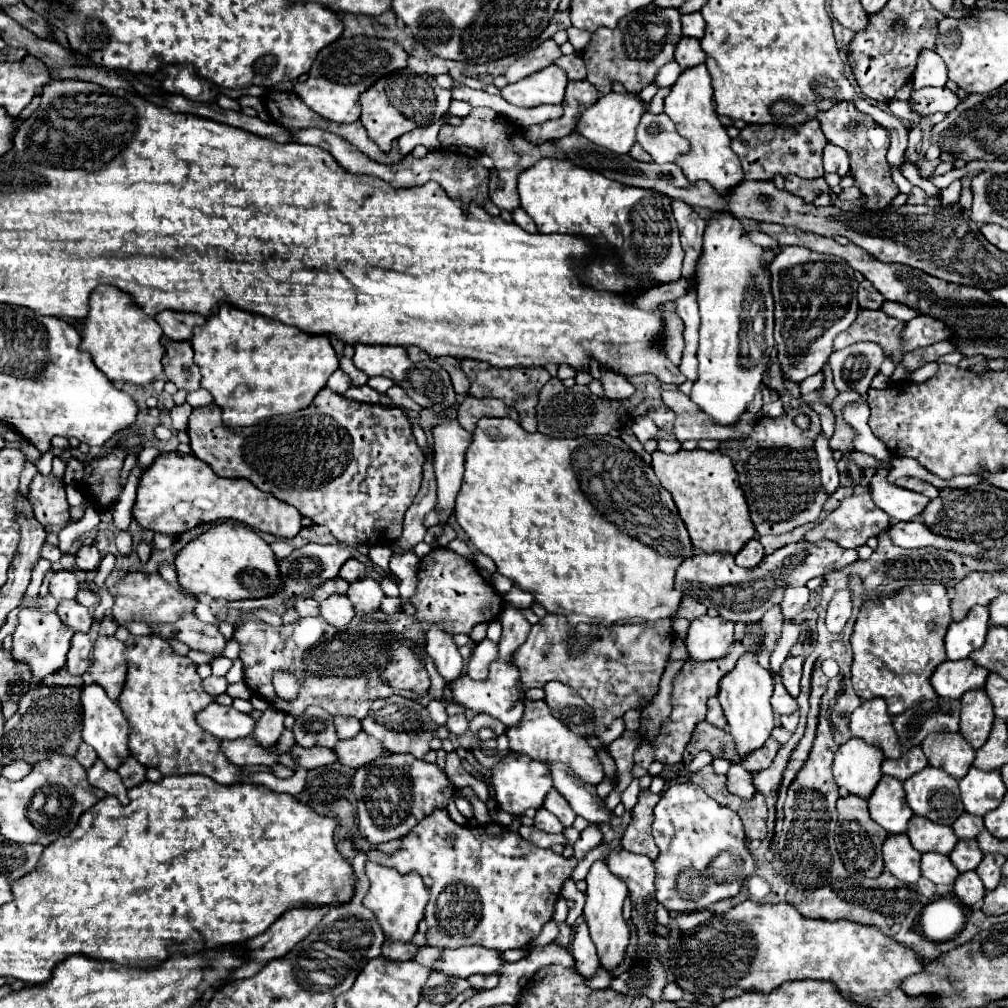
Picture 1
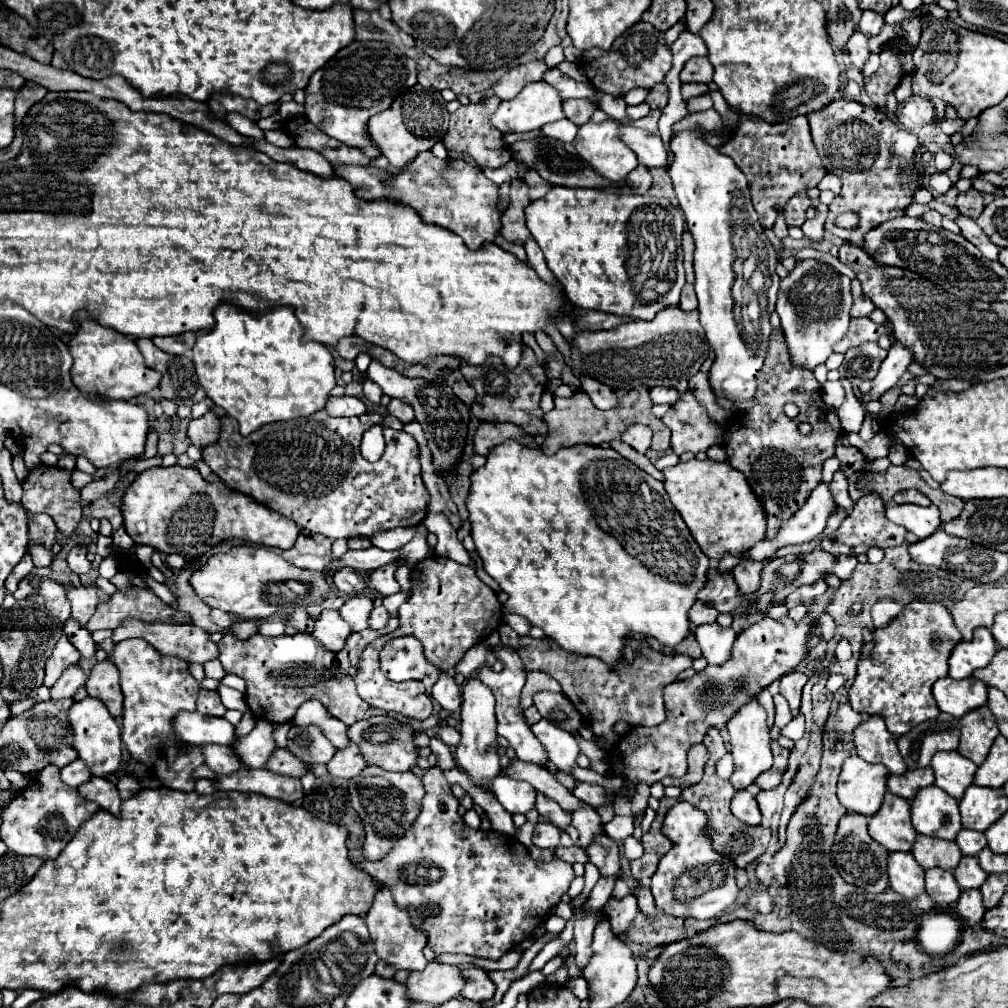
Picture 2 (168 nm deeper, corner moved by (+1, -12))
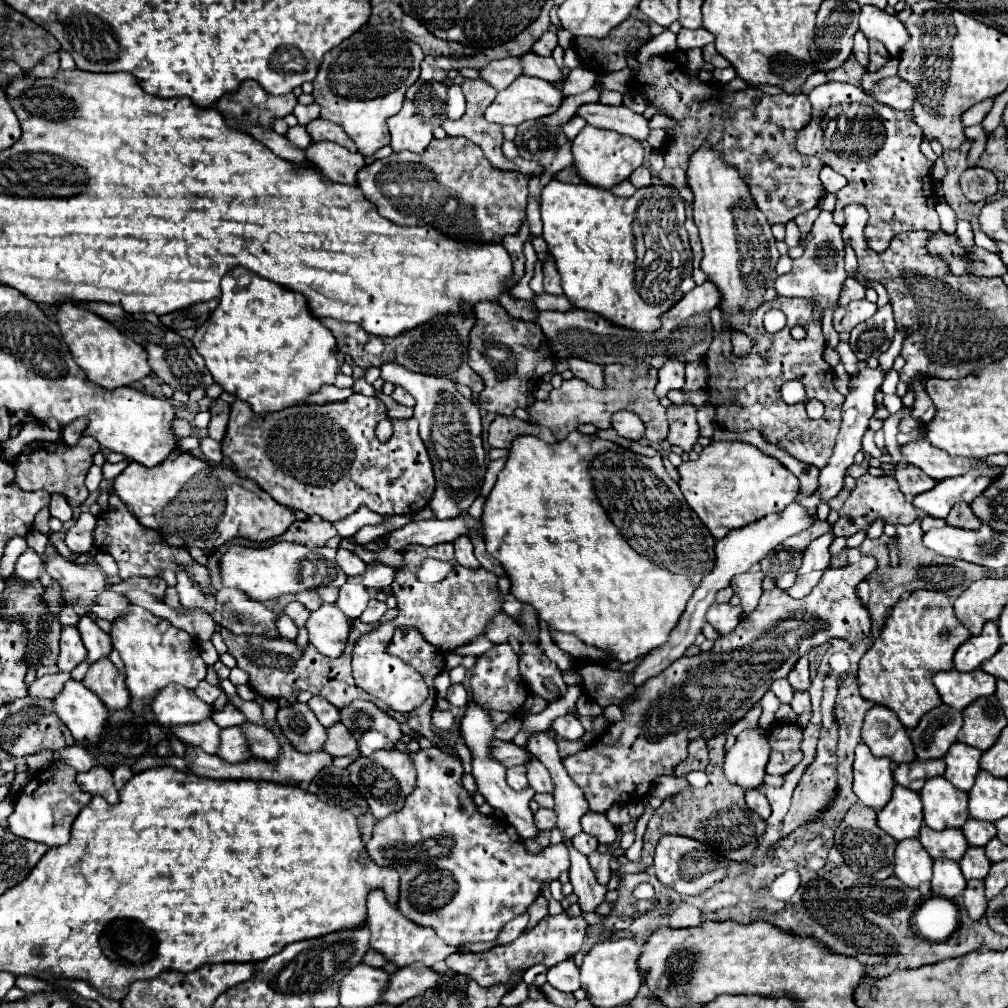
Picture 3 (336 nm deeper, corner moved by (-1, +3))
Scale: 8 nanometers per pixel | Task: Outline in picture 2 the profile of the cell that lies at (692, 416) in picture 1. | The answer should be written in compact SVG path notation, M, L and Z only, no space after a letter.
M687 387L685 395L671 405L663 423L671 429L671 449L677 455L707 451L723 435L723 429L709 419L701 401L693 395L693 387Z

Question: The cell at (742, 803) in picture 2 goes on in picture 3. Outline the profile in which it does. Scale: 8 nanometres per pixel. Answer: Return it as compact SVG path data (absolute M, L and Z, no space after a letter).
M751 788L751 790L747 790L747 792L745 792L745 802L747 802L747 806L749 806L751 810L755 810L759 816L763 816L765 820L769 818L771 808L769 808L769 802L767 802L767 798L765 798L765 794L763 794L761 788Z

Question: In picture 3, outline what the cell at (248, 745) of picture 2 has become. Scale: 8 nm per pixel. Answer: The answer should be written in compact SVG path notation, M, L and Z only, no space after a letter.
M241 726L223 728L223 732L221 732L221 748L219 748L217 756L221 756L227 762L249 760L249 756L251 756L249 742L247 742Z

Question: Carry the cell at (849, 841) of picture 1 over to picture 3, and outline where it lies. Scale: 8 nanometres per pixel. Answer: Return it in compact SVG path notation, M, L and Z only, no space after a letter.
M855 802L841 824L835 828L835 848L843 854L845 864L859 874L873 876L877 880L883 880L893 874L893 852L895 852L897 842L887 836L877 824L875 824L875 810L867 808L859 802Z

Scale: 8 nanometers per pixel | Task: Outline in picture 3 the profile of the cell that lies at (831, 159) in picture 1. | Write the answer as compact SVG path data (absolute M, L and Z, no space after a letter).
M823 166L823 170L821 170L821 182L823 182L823 186L825 186L825 190L827 190L827 192L835 194L837 190L841 190L841 188L843 188L843 184L845 184L847 180L843 180L843 176L841 176L841 174L837 174L833 168Z

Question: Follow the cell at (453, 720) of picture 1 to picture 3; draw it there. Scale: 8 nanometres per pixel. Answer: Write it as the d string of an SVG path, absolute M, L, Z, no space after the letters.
M435 708L433 714L431 714L431 722L433 722L433 726L439 728L439 730L449 730L449 728L453 728L453 724L455 724L455 716L453 716L449 710L439 710L439 708Z

